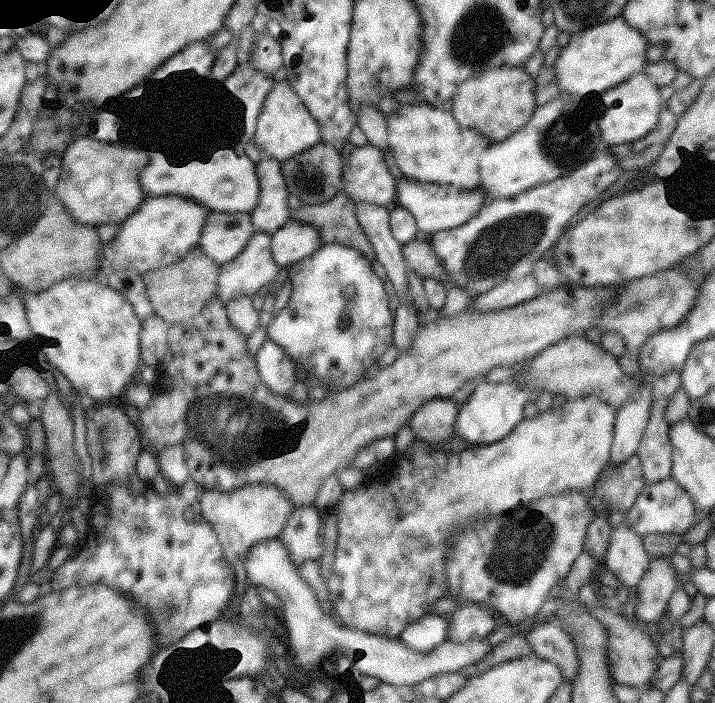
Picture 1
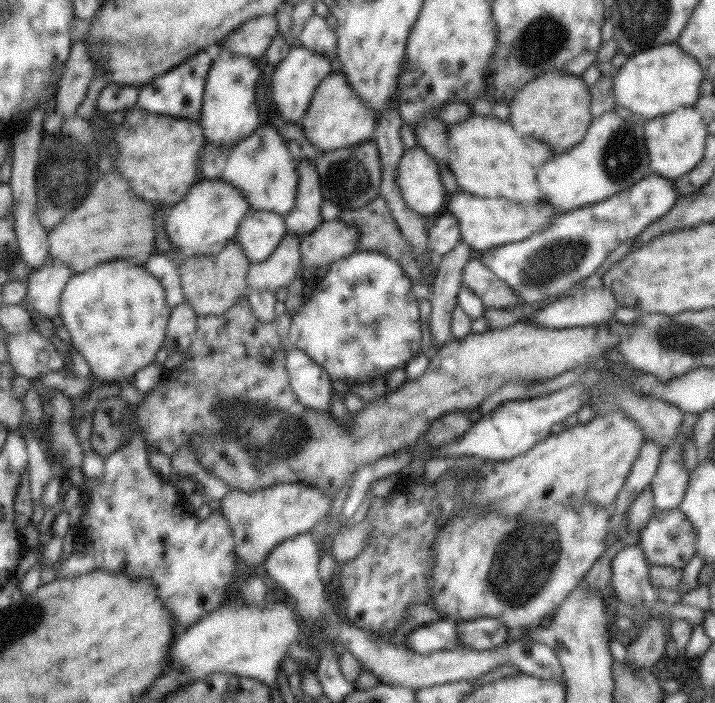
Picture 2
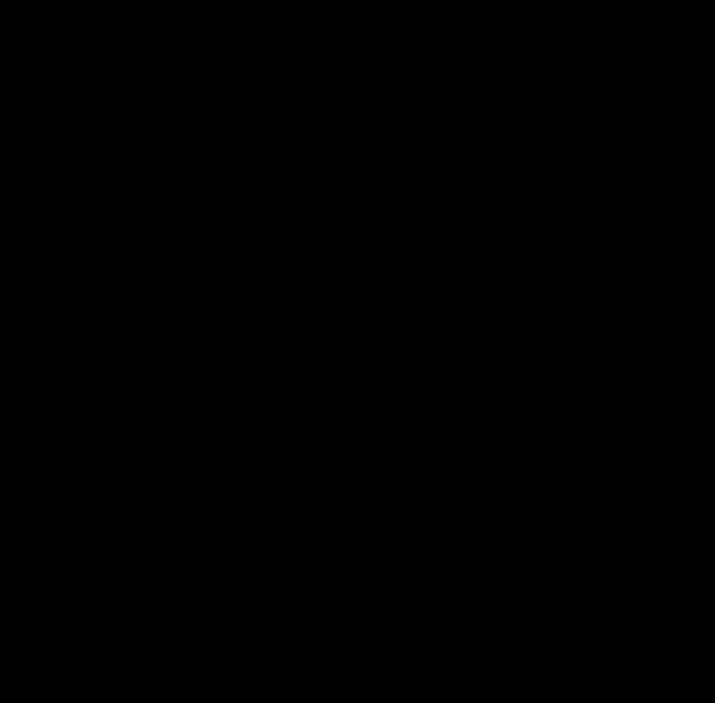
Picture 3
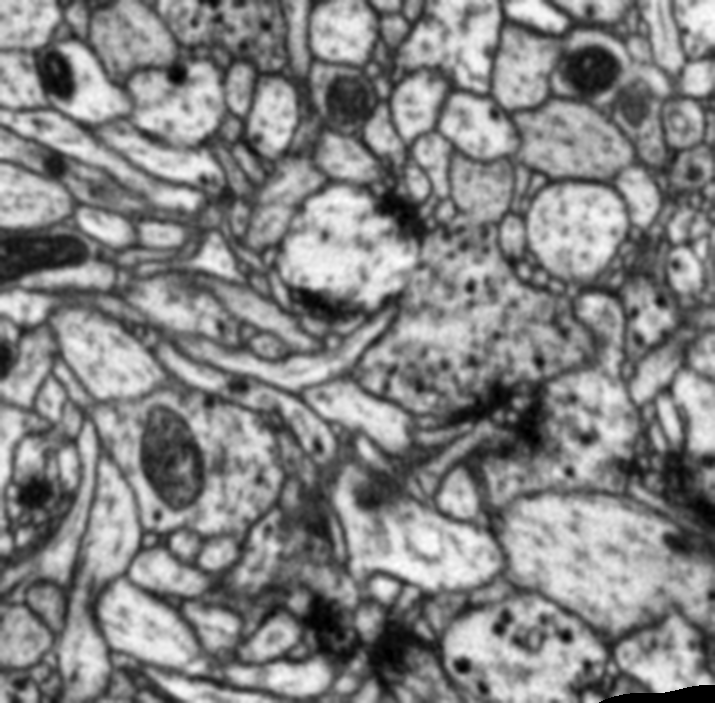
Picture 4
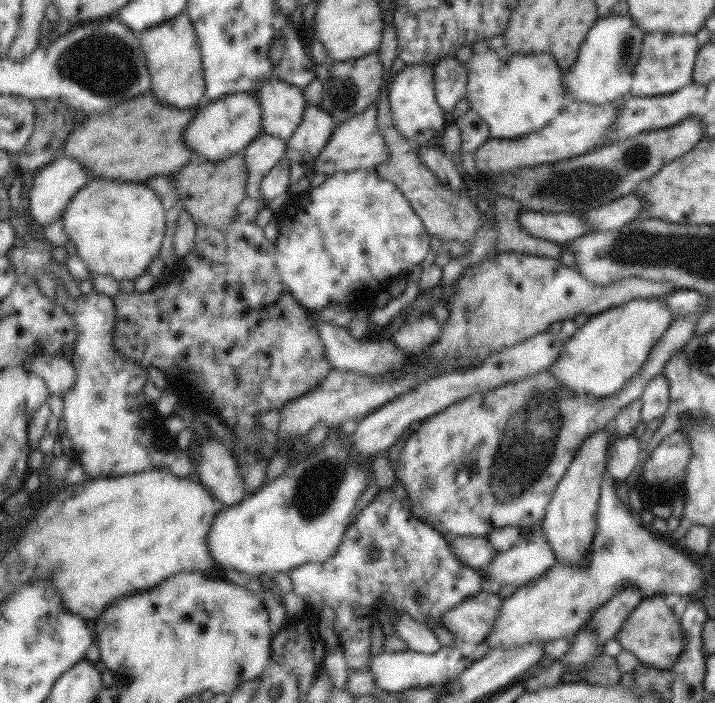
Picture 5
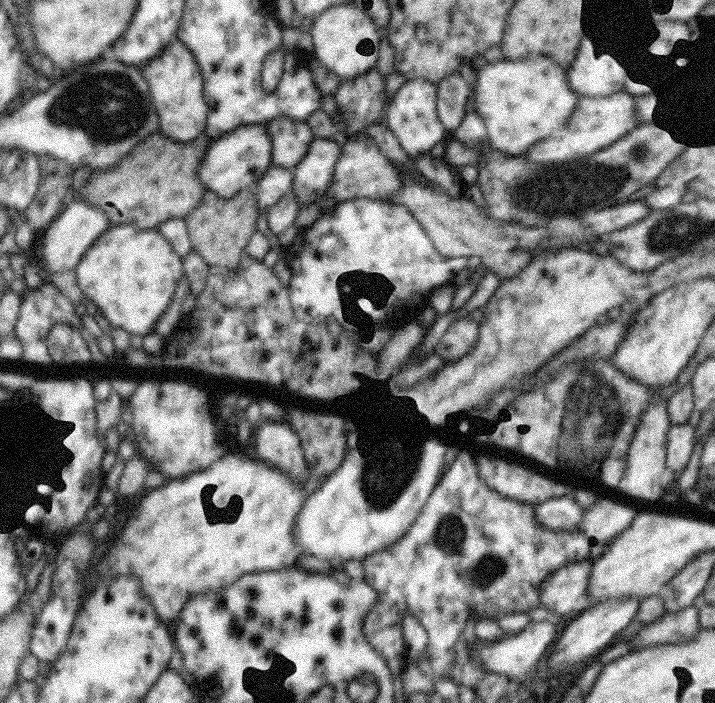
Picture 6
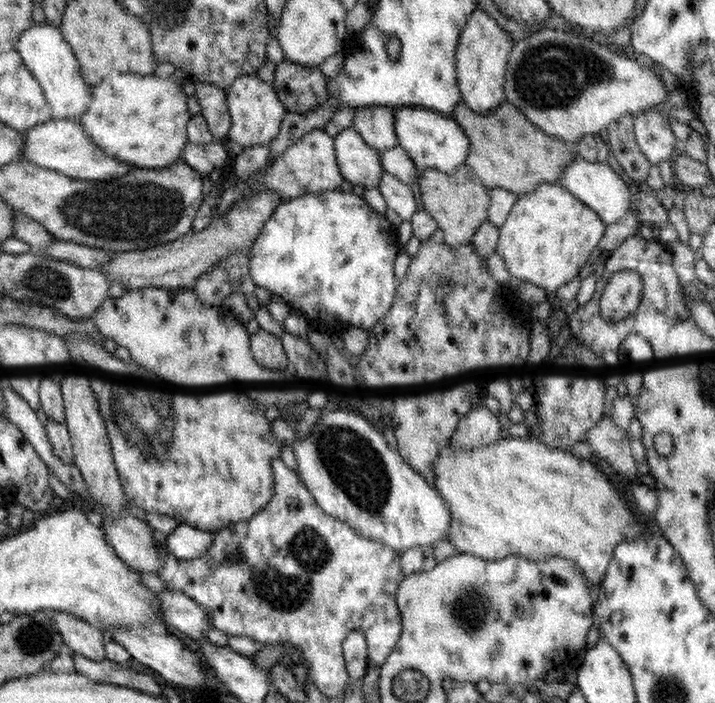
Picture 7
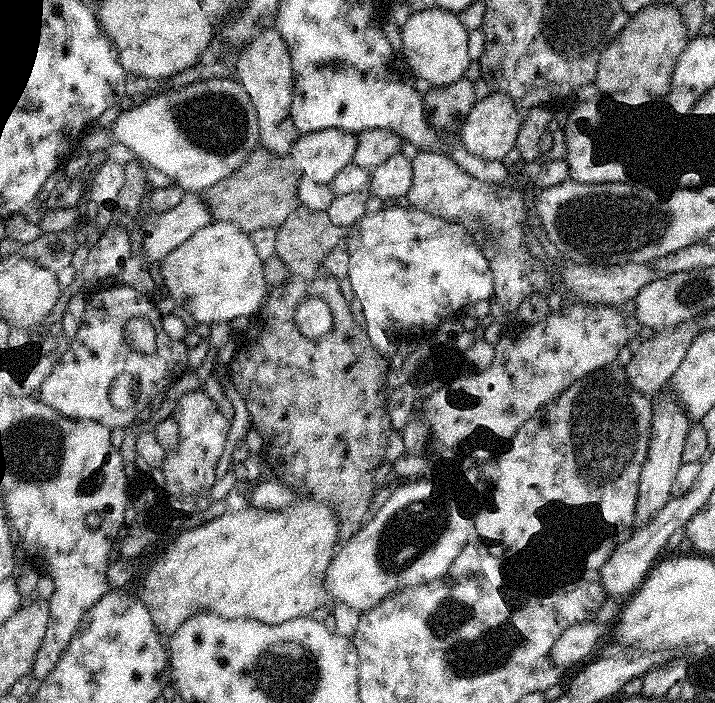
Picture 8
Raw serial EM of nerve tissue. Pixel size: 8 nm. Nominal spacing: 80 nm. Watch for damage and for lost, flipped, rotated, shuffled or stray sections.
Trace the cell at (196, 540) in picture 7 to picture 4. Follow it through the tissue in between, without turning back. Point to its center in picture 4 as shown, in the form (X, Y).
(216, 555)

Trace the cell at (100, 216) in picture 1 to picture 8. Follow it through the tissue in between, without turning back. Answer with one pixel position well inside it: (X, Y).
(267, 69)

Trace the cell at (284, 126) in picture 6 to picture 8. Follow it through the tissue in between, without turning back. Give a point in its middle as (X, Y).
(376, 147)

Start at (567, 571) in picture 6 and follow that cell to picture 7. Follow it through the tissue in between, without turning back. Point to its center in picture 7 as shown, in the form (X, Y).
(188, 618)

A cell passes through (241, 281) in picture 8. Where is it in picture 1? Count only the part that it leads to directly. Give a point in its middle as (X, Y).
(88, 332)

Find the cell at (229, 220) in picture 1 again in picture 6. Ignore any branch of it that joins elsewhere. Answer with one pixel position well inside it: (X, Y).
(278, 181)

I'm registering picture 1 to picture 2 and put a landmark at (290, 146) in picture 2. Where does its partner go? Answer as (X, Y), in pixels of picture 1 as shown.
(252, 150)

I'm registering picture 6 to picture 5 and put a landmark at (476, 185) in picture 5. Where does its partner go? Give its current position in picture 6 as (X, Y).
(482, 198)

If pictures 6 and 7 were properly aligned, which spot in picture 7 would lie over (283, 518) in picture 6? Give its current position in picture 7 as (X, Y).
(473, 512)

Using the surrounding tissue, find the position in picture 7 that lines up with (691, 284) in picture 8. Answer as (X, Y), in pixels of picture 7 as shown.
(53, 277)

